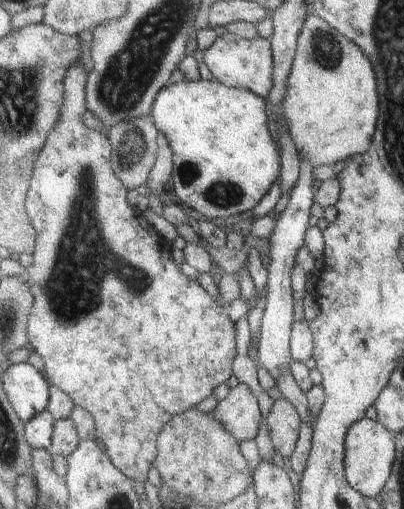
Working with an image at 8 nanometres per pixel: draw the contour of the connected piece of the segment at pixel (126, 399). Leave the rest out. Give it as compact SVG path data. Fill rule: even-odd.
M83 60L77 61L67 71L66 100L62 106L60 121L51 132L45 148L42 150L43 154L38 158L39 162L37 162L37 168L35 168L35 174L31 180L31 190L27 196L27 210L31 214L31 220L35 222L35 228L39 232L43 232L39 236L35 264L31 264L25 270L36 298L28 326L29 338L30 344L34 346L35 352L39 354L41 362L44 363L44 375L49 383L69 394L77 407L83 407L93 415L97 424L96 438L103 442L105 451L115 466L131 480L143 483L147 479L154 479L153 465L158 457L158 436L159 432L163 430L163 426L169 420L173 420L173 416L178 416L197 404L201 404L205 398L209 398L215 392L215 388L219 384L227 382L234 375L233 361L237 358L237 332L235 332L234 323L228 316L227 308L221 306L197 280L191 280L181 272L179 265L175 264L175 260L171 258L171 251L174 248L171 243L161 237L142 213L127 202L128 188L115 174L114 166L111 164L113 149L110 138L107 134L91 130L90 127L85 126L83 120L83 115L88 111L86 101L88 74Z

